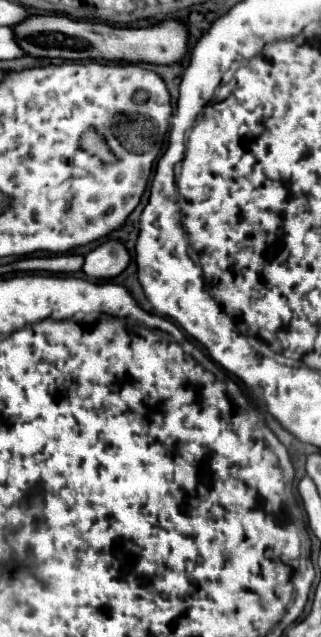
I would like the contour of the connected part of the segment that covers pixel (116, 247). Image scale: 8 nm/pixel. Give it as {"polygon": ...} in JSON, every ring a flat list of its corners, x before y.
{"polygon":[[108,240,98,248,94,248,84,258,82,272,90,280,110,280,118,276,128,266,128,262,130,262,130,256,126,248,116,240]]}

